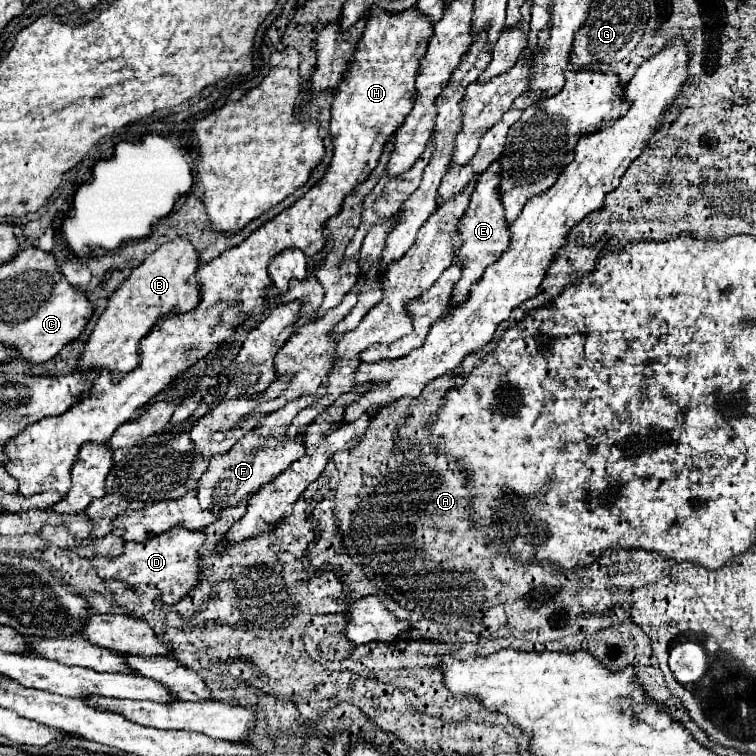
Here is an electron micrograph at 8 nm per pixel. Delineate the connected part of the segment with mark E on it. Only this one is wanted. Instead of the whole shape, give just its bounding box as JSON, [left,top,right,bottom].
[448,162,508,308]

